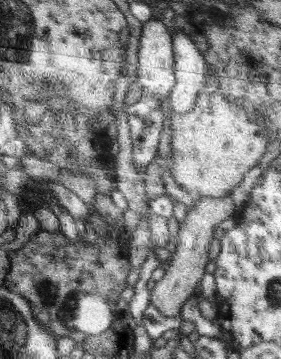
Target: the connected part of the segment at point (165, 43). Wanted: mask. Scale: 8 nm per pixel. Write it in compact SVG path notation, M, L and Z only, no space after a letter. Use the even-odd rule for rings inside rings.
M151 18L142 26L138 76L144 93L162 101L175 86L173 41L164 22Z

